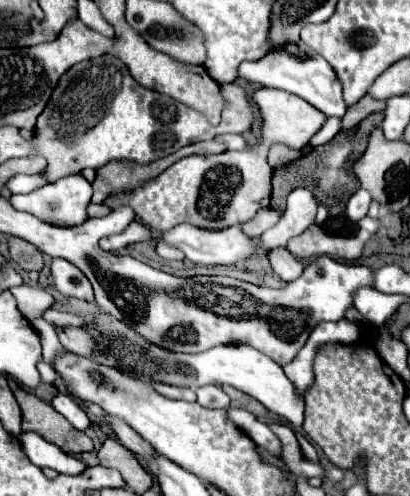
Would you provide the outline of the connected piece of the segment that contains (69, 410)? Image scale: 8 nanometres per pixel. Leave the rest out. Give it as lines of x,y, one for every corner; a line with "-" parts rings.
57,395
51,405
55,407
55,411
59,411
61,415
65,415
65,419
79,431
85,431
91,425
91,419
87,417
87,413
79,407
79,403
71,397
71,395

